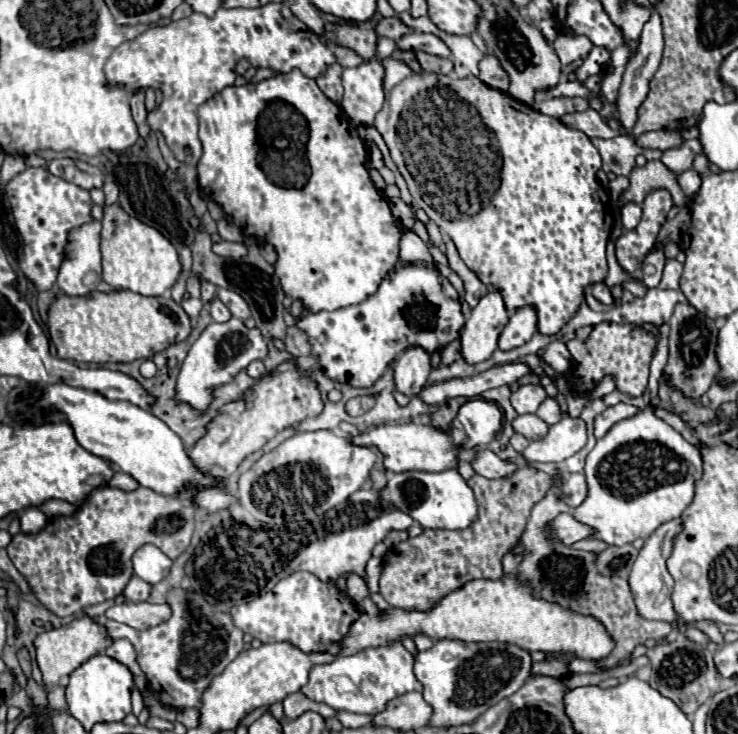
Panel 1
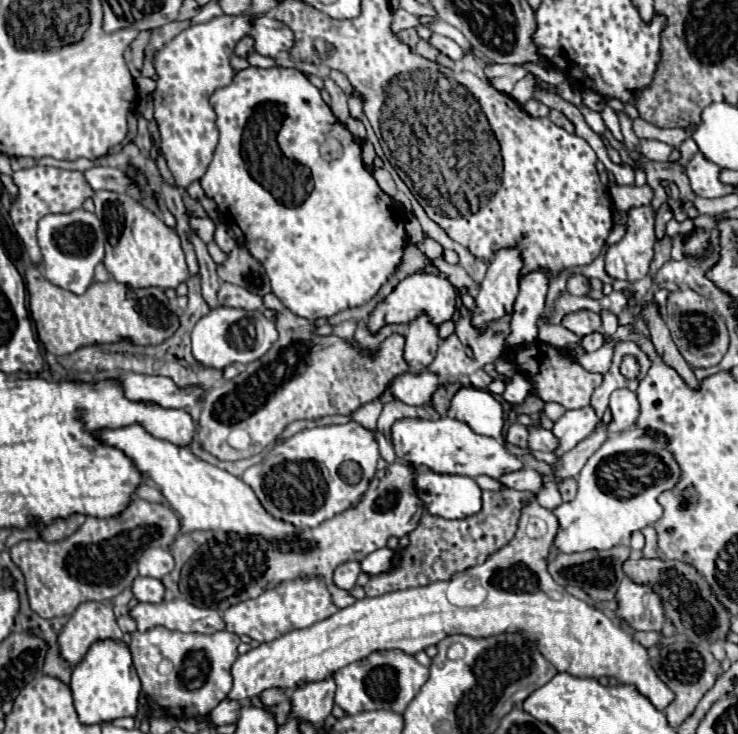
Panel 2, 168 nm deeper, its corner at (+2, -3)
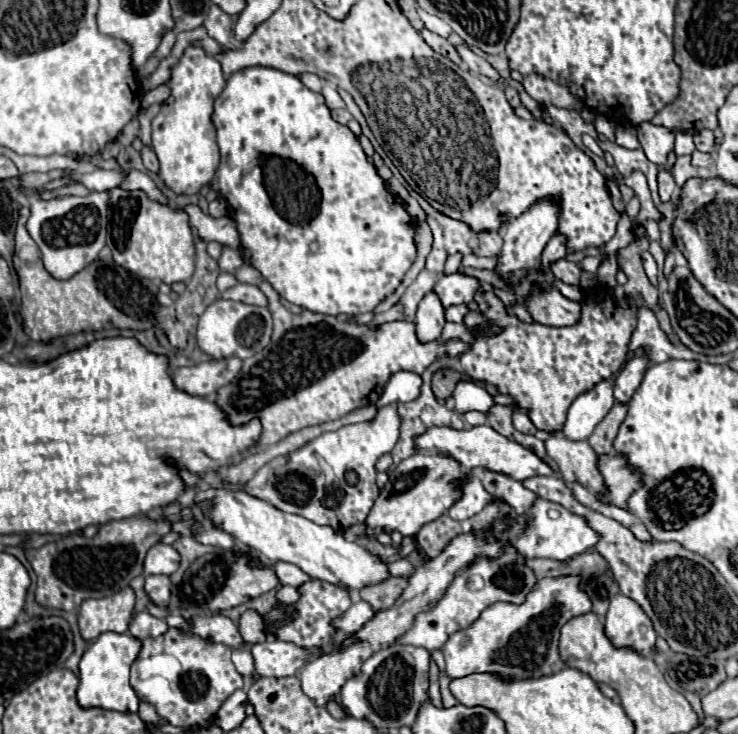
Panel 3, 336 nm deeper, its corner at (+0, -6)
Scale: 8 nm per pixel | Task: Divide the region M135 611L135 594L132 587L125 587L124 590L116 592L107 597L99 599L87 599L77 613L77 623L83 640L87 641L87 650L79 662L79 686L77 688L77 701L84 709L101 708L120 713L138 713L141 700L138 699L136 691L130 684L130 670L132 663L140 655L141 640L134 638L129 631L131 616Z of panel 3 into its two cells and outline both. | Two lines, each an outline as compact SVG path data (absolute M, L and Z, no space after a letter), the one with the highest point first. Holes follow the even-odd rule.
M132 587L107 597L84 600L77 613L80 634L89 644L104 632L127 633L134 611Z
M104 632L87 645L79 662L77 701L84 709L101 708L120 713L138 713L141 700L130 684L132 663L140 655L141 640L130 633Z

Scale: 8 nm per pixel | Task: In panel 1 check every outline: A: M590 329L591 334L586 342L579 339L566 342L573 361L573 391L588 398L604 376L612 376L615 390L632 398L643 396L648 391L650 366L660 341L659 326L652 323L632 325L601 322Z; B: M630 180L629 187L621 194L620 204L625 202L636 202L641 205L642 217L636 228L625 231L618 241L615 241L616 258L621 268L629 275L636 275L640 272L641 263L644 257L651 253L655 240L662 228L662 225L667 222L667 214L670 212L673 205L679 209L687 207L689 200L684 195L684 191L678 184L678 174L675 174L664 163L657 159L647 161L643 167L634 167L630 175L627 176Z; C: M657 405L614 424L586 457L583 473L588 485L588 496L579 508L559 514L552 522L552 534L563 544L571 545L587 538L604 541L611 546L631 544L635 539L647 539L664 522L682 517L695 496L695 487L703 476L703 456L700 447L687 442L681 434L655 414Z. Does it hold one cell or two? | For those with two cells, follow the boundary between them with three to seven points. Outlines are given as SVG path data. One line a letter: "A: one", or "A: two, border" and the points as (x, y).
A: one
B: two, border (641, 204), (643, 198), (652, 189), (658, 187), (663, 187), (669, 192), (673, 204)
C: two, border (572, 512), (579, 521), (586, 523), (593, 529), (595, 534), (590, 537)

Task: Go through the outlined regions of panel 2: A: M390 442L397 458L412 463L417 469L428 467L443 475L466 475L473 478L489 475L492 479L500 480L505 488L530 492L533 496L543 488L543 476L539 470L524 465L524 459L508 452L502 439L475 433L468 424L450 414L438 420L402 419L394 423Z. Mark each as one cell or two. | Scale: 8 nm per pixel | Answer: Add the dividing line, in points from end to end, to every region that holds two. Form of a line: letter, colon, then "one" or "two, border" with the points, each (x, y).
A: two, border (524, 465), (518, 470), (506, 472), (500, 479)

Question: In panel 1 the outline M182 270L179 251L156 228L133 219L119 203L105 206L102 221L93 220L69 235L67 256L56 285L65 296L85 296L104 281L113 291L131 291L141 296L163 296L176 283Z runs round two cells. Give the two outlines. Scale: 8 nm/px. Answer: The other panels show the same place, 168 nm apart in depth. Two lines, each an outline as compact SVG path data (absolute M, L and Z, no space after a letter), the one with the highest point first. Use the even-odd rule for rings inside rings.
M119 203L105 206L101 223L102 281L113 291L131 291L149 297L168 294L182 270L177 248L156 228L133 219Z
M93 220L69 235L67 256L61 264L56 285L65 296L85 296L102 281L102 223Z

